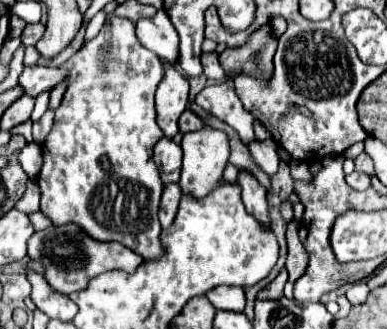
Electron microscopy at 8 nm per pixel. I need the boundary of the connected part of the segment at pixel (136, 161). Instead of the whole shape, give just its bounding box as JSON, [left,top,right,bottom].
[19,18,164,258]

